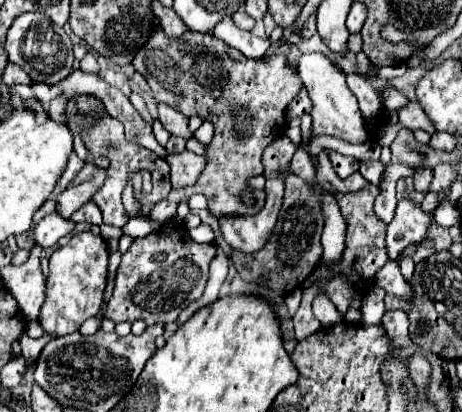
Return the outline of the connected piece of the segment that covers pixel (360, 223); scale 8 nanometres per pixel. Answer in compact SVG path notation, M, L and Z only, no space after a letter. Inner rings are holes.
M367 185L365 189L357 193L337 193L335 199L341 207L343 217L347 219L347 247L343 253L343 259L331 267L333 279L323 285L323 291L329 295L329 299L335 303L337 311L345 315L349 301L353 295L361 293L365 281L373 281L373 275L379 265L387 263L387 249L385 249L385 223L375 217L373 213L373 201L377 197L377 185ZM357 287L357 289L355 289Z

